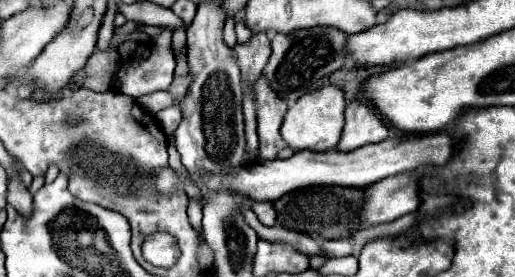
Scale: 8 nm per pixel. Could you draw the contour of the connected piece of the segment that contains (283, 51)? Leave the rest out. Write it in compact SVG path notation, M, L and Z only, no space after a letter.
M336 27L298 29L296 33L288 33L288 35L276 33L272 37L272 55L264 67L264 77L270 81L270 87L280 97L294 103L300 95L308 93L318 79L346 65L348 55L350 55L348 53L348 35Z

